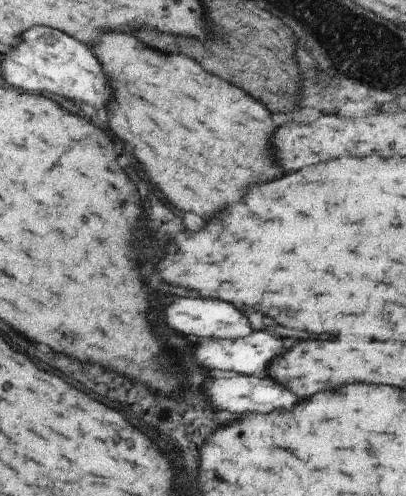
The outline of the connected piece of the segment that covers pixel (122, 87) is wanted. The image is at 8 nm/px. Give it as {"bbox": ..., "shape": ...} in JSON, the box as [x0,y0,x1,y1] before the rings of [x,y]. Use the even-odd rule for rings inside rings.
{"bbox":[91,34,281,220],"shape":[[[101,34],[91,52],[101,62],[101,68],[113,86],[113,98],[105,106],[109,128],[115,136],[133,146],[133,156],[141,162],[147,178],[153,184],[157,182],[163,196],[181,212],[193,212],[203,220],[209,220],[217,210],[241,202],[243,190],[251,186],[251,182],[259,184],[281,176],[281,168],[273,162],[269,146],[269,134],[275,130],[275,124],[271,122],[269,112],[237,86],[205,72],[187,56],[155,52],[129,34]]]}

